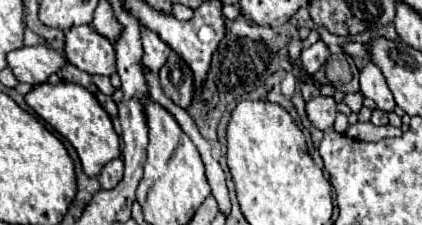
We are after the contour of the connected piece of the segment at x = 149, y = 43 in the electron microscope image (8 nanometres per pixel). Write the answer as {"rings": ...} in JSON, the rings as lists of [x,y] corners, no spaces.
{"rings":[[[142,27],[142,43],[144,43],[144,63],[152,73],[158,73],[170,55],[170,47],[148,27]]]}

